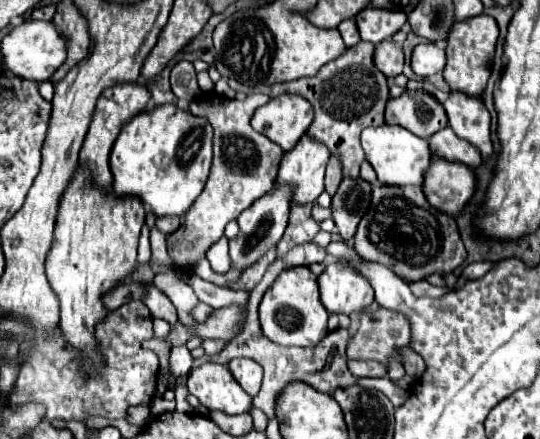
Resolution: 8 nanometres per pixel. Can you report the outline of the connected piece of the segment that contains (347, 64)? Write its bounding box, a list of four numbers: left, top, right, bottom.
[266,39,404,177]

